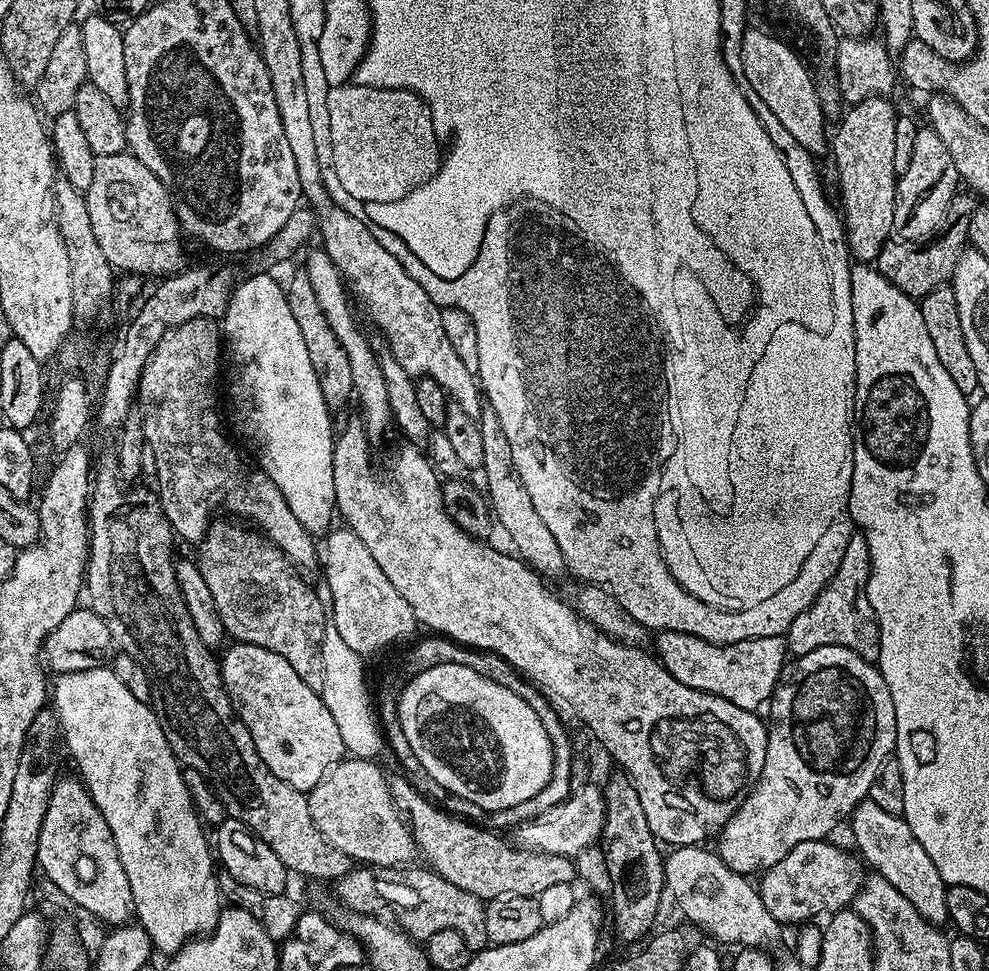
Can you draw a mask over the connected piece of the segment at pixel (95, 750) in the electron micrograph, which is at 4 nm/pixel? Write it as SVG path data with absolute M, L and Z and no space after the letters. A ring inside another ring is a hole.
M108 666L58 674L52 686L52 702L56 704L54 711L60 719L59 735L62 737L63 747L68 747L68 752L72 755L73 762L76 763L77 770L75 771L79 779L84 781L84 786L92 795L92 800L98 806L98 810L102 810L102 818L106 818L106 826L110 826L110 834L114 834L114 842L118 846L118 858L122 858L122 866L126 869L126 879L130 881L130 894L134 894L135 919L140 927L146 930L146 934L152 940L152 947L157 953L175 954L189 940L199 938L215 929L222 911L222 897L218 868L214 863L214 852L210 847L209 837L208 840L204 837L203 830L205 829L202 827L202 820L197 813L196 805L192 803L190 784L184 781L183 774L185 773L182 771L182 765L172 753L172 747L166 742L166 734L162 730L160 719L156 717L156 712L153 711L151 705L138 701L128 687L123 685L115 669Z

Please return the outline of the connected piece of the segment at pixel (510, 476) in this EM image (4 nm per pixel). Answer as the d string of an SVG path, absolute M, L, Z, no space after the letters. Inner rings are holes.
M487 402L481 403L480 429L482 430L482 462L484 467L483 487L486 489L486 499L495 523L504 527L506 535L512 539L515 555L519 556L533 572L541 577L556 576L565 571L564 555L558 550L558 542L554 542L554 534L546 527L546 522L534 510L534 502L526 486L522 486L522 478L518 474L518 466L514 466L514 454L510 454L510 441L502 430L502 422L498 422L498 414L494 414L494 406Z

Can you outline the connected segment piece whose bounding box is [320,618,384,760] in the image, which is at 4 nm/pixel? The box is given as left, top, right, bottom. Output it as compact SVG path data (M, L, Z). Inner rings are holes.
M327 619L324 624L320 655L320 664L325 667L321 696L327 710L333 715L334 722L337 723L345 751L355 759L374 760L378 758L376 756L381 750L384 750L384 739L373 701L372 704L370 702L362 660L361 653L351 650L343 641L332 619Z

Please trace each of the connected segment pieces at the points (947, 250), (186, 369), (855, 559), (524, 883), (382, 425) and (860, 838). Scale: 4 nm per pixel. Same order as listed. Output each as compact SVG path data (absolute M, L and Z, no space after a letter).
M963 194L957 195L948 207L948 215L942 227L931 239L927 242L917 242L889 238L874 261L875 268L887 280L894 282L894 286L898 286L902 294L913 298L930 294L930 290L949 283L954 274L954 266L968 244L968 223L972 217L973 207L973 201L968 201Z
M203 316L202 318L194 318L190 322L182 322L176 328L171 328L162 338L162 342L158 342L158 346L154 350L152 357L148 359L148 364L144 367L144 373L140 379L140 391L138 393L138 405L142 412L145 426L145 442L147 448L154 450L154 466L156 467L156 474L154 477L155 483L160 483L158 487L158 499L160 501L160 508L166 514L166 518L170 522L173 533L177 537L180 536L184 540L196 540L195 542L203 541L207 536L210 527L212 515L215 514L219 508L225 508L228 512L237 512L240 516L245 516L267 539L271 540L276 547L284 551L284 555L296 565L297 569L305 570L304 568L317 567L318 564L318 544L314 537L306 530L306 526L302 526L302 522L298 522L298 518L294 516L294 510L290 510L290 506L286 502L286 498L282 494L282 490L278 490L278 486L274 486L274 482L270 482L267 474L260 471L259 467L247 464L246 461L240 457L240 452L234 445L228 441L229 433L226 431L226 424L220 421L220 396L216 393L216 383L222 380L222 328L215 319Z
M855 534L851 543L846 544L842 554L842 562L838 562L838 570L830 578L830 582L820 591L818 598L794 622L790 622L786 633L788 651L793 657L810 654L810 650L818 650L818 646L846 646L854 650L862 658L876 662L880 658L880 623L876 621L876 612L870 606L868 597L868 579L870 578L870 546L866 546L863 534Z
M393 775L388 781L392 791L392 800L396 803L396 809L406 817L409 828L412 829L412 836L416 840L416 847L422 860L424 856L423 863L442 878L446 878L446 882L454 882L454 886L458 886L458 890L466 890L487 902L503 896L537 897L549 886L572 884L577 879L576 865L569 857L532 852L529 848L519 847L512 842L507 844L500 837L503 835L469 819L457 818L451 812L445 811L443 807L437 806L427 795L414 788L407 775L399 775L396 777Z
M322 250L310 253L308 261L302 264L302 270L310 278L310 286L313 287L314 294L318 297L318 303L322 305L322 312L326 314L326 322L330 322L334 334L338 334L338 342L342 342L342 350L346 350L350 371L354 373L352 391L358 402L360 399L360 412L364 415L362 417L364 431L369 437L376 438L387 430L388 424L390 428L393 423L390 398L386 394L386 378L382 378L377 353L373 350L369 337L367 335L364 337L363 332L356 328L356 318L352 314L353 305L350 303L344 278L340 275L338 266L334 266L334 262L330 262L330 258Z
M866 799L853 810L850 817L852 824L852 836L856 839L855 851L862 857L863 863L875 875L886 878L894 890L905 895L914 908L931 924L944 926L949 923L948 910L946 908L946 894L948 888L945 885L942 874L938 874L938 866L930 862L930 854L922 850L922 842L914 838L914 830L904 820L903 816L889 814L882 810L874 801Z

